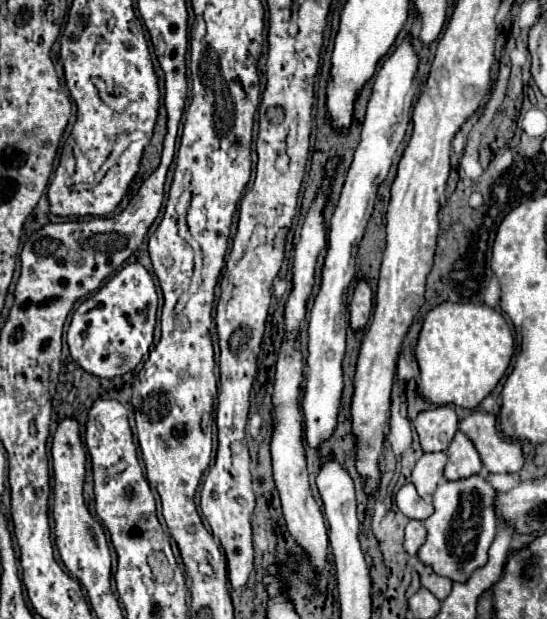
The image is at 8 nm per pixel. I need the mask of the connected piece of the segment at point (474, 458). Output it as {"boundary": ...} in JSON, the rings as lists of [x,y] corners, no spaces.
{"boundary":[[[456,431],[454,441],[450,443],[446,455],[448,463],[444,469],[444,477],[450,481],[470,477],[482,469],[482,461],[474,443],[462,431]]]}

